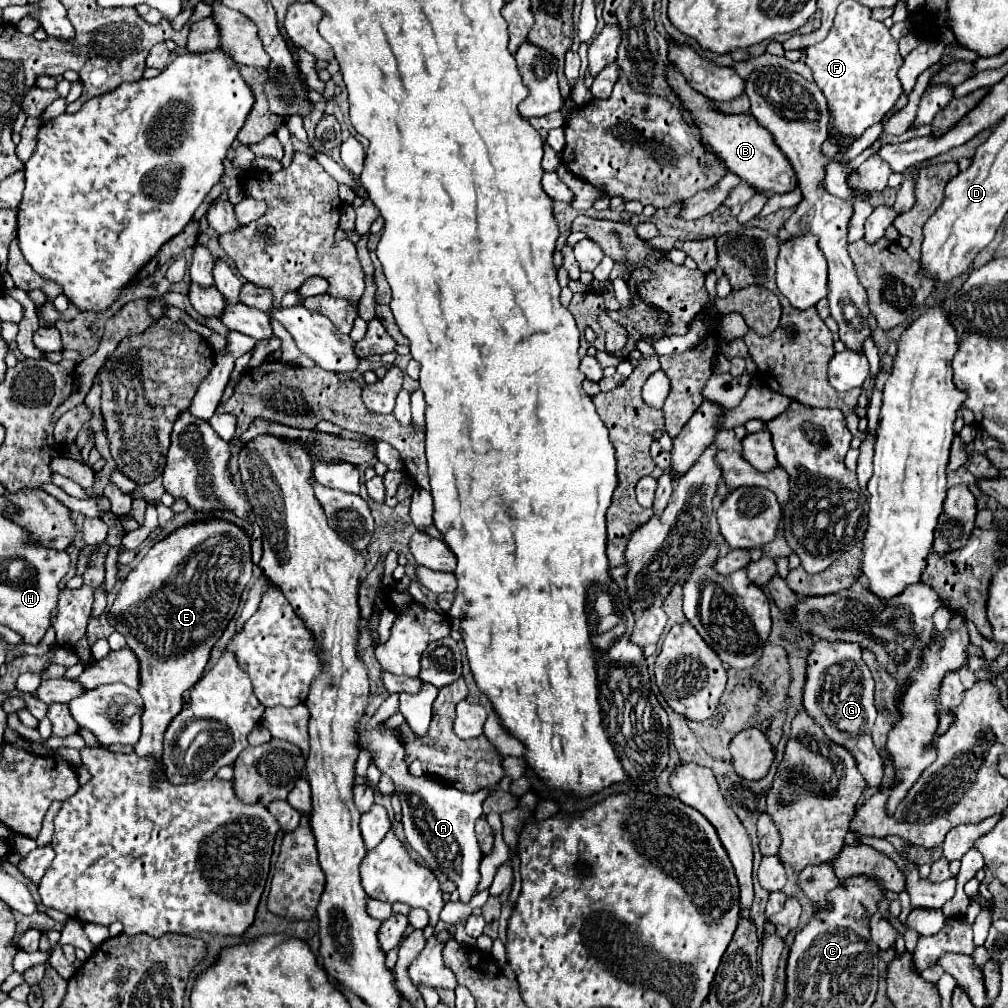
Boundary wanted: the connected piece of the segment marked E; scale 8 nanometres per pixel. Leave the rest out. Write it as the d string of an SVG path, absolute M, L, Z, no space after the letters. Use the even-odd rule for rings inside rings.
M220 520L188 524L148 550L124 578L106 614L108 622L124 634L128 648L140 660L142 684L138 692L144 700L144 714L142 736L134 752L156 760L154 778L158 782L166 778L162 762L164 732L182 710L182 694L202 678L212 646L236 614L242 590L252 578L252 566L250 538L242 528ZM188 562L196 562L198 570L192 570L192 578L186 578L186 584L178 584L186 574ZM168 580L176 584L166 584Z

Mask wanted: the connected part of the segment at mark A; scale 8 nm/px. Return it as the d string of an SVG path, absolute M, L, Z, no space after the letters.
M400 712L392 714L384 720L384 728L380 724L362 736L362 742L368 742L368 750L372 760L380 768L382 774L388 774L396 782L396 790L402 798L402 826L406 834L406 842L422 856L424 864L430 868L438 868L444 872L458 888L460 902L470 902L478 880L480 880L480 848L474 836L474 822L482 816L482 802L488 790L480 790L480 794L460 792L448 784L436 784L425 776L415 777L408 774L408 766L404 762L404 746L400 746L400 738L390 730L400 726L404 716Z

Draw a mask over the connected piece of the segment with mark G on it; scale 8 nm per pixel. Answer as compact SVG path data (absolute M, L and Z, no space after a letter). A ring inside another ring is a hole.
M816 640L806 664L802 700L804 708L812 714L812 718L816 718L816 722L820 722L828 738L832 738L832 742L840 742L854 754L858 770L866 778L868 786L878 788L882 782L884 764L872 742L872 726L876 720L874 680L862 660L860 646L856 646L856 642L842 640Z

